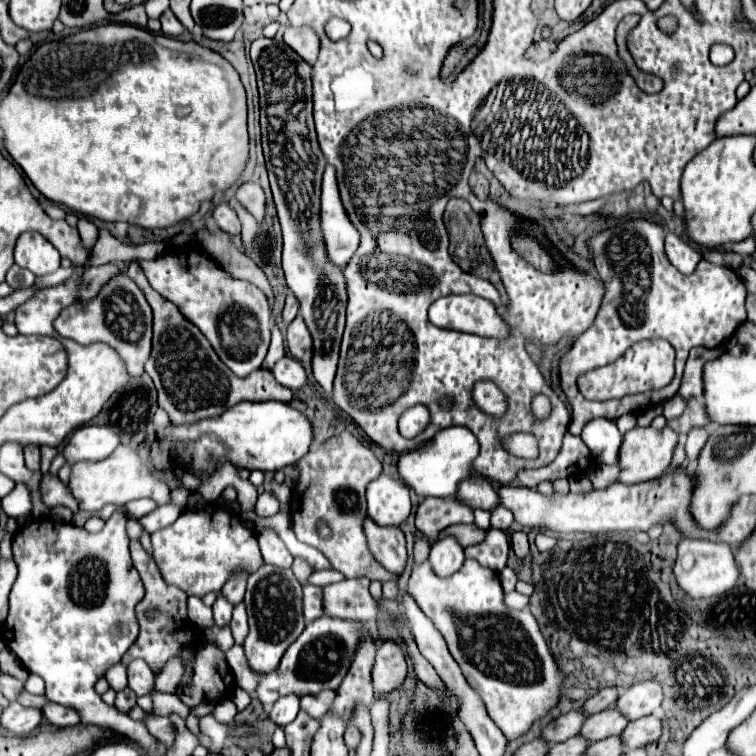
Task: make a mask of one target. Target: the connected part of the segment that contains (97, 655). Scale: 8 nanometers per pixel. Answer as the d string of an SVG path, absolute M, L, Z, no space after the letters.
M118 508L108 518L104 530L96 534L90 534L88 530L78 528L74 524L54 522L50 518L34 520L22 526L14 534L12 542L18 578L10 592L10 612L4 622L6 624L4 640L6 646L20 658L20 662L30 672L44 678L46 696L52 702L74 708L82 722L116 728L118 732L126 734L126 738L136 742L136 746L144 754L154 754L160 742L146 730L144 722L136 722L128 714L120 714L116 708L104 704L94 690L96 680L102 678L110 666L120 662L124 652L138 638L138 620L134 608L144 598L144 584L130 560L126 534L128 520L130 516L126 514L126 510Z

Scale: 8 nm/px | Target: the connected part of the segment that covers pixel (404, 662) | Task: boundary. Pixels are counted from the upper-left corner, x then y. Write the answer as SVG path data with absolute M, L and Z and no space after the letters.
M388 640L376 652L372 684L376 692L392 692L402 686L408 674L408 656L400 642Z

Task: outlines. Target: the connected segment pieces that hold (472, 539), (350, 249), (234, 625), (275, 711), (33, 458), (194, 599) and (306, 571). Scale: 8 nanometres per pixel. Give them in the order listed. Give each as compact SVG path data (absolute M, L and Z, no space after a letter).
M458 524L458 526L450 526L450 528L446 528L442 534L440 534L440 538L442 536L454 536L462 546L472 546L472 544L478 544L478 542L482 542L484 538L486 538L486 534L488 534L488 530L482 530L482 528L478 528L476 524Z
M332 164L326 166L322 180L322 228L324 242L328 244L328 256L332 256L334 264L344 268L360 244L360 234L348 220L348 214L342 206L336 170Z
M236 604L234 606L234 616L232 616L230 628L232 628L232 634L234 634L236 644L244 644L244 638L248 634L248 618L246 618L244 604Z
M288 694L288 696L282 696L274 702L274 706L270 710L270 718L278 726L284 726L284 724L290 724L296 718L298 710L300 710L300 696Z
M36 444L24 446L24 456L26 456L26 466L30 470L40 470L40 448Z
M190 596L188 598L188 618L198 628L212 628L214 626L212 608L206 606L198 596Z
M298 558L298 560L294 560L294 564L292 564L292 570L294 570L294 574L296 574L296 578L298 578L298 582L302 584L302 586L306 586L308 584L308 578L310 578L310 574L314 572L314 568L306 562L306 560L302 560L302 558Z

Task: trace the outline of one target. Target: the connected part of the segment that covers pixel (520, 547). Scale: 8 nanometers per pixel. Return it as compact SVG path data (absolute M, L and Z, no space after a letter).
M514 528L512 534L510 534L510 542L512 542L512 548L514 548L518 558L524 558L528 554L528 538L526 538L524 530Z

